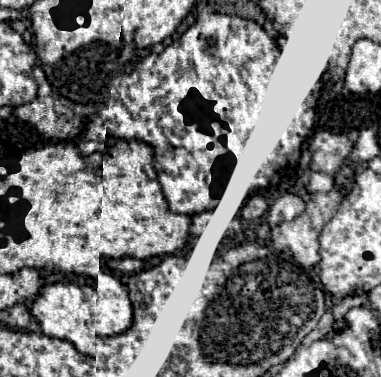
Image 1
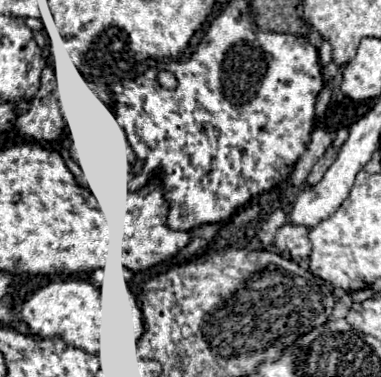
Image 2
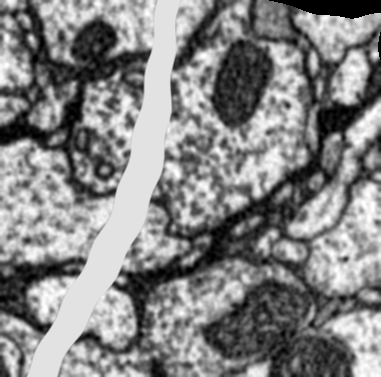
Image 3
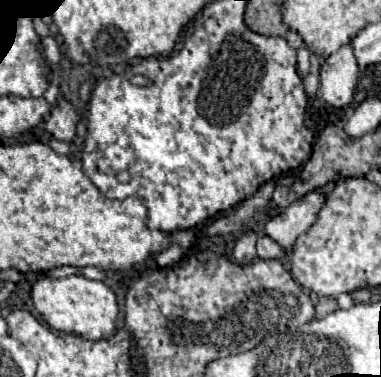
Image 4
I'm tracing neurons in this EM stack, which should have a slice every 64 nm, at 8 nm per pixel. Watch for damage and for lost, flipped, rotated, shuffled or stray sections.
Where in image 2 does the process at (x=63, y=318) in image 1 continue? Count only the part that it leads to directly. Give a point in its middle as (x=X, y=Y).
(x=69, y=310)

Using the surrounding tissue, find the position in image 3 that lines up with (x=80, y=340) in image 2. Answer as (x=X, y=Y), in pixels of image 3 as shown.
(x=116, y=339)

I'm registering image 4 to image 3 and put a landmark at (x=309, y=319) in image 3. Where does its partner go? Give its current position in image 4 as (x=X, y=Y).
(x=302, y=317)

